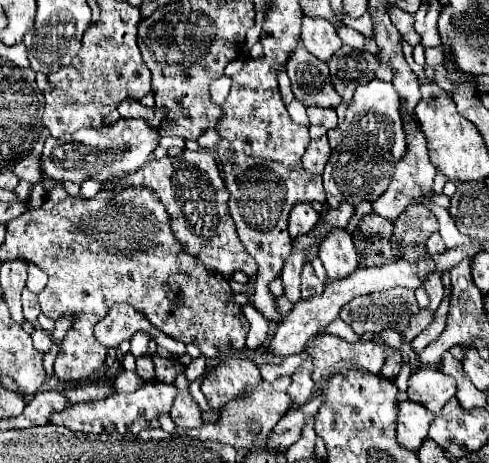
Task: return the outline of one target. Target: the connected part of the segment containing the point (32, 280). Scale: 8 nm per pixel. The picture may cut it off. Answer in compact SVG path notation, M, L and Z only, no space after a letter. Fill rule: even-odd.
M29 264L29 282L27 282L27 288L31 292L39 294L45 286L47 286L47 274L43 270L39 270L35 264Z

